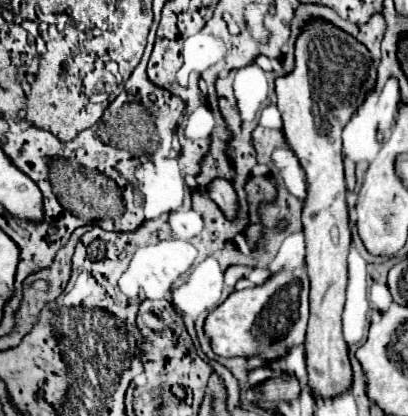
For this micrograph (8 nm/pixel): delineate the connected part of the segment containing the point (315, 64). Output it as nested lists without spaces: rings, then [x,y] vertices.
[[[313,21],[297,39],[293,73],[279,77],[275,81],[275,91],[277,107],[283,117],[285,139],[307,177],[303,233],[307,241],[307,271],[311,279],[311,317],[305,339],[309,387],[315,395],[335,397],[335,393],[343,393],[353,379],[347,345],[341,333],[341,313],[347,287],[347,255],[351,245],[341,161],[341,131],[365,97],[375,91],[371,55],[365,45],[345,31],[325,21]]]

